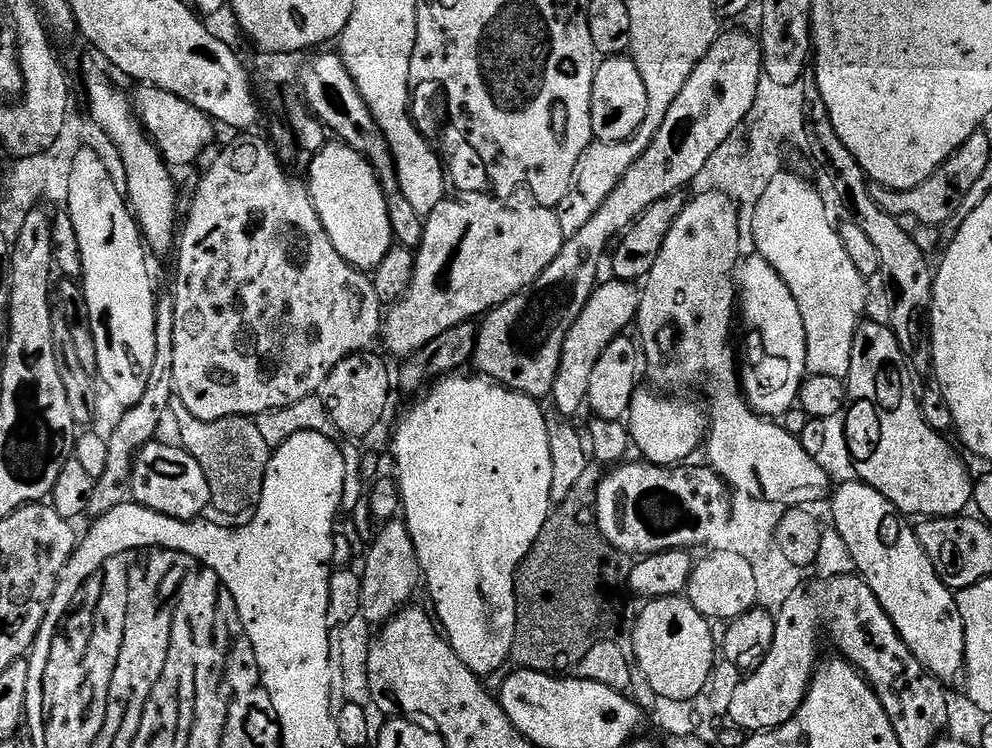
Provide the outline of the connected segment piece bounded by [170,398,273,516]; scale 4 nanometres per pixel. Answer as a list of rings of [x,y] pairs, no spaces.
[[[179,398],[173,399],[170,409],[171,419],[176,419],[176,428],[180,431],[179,443],[184,451],[190,453],[202,466],[202,474],[206,474],[206,482],[210,486],[211,507],[217,508],[224,516],[240,516],[247,508],[255,509],[260,503],[260,495],[264,493],[264,479],[268,464],[272,461],[273,449],[266,446],[255,419],[247,416],[227,416],[221,420],[199,420],[186,410]]]

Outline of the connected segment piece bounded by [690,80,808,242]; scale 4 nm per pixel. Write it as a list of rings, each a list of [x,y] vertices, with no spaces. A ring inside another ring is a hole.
[[[762,80],[755,98],[753,115],[756,120],[756,140],[744,154],[734,144],[723,144],[709,161],[702,166],[691,183],[691,189],[697,194],[712,191],[726,193],[735,201],[739,210],[739,238],[742,242],[752,240],[754,214],[758,202],[766,190],[775,185],[780,173],[778,166],[778,145],[800,143],[807,137],[808,111],[805,100],[804,84],[782,84]]]

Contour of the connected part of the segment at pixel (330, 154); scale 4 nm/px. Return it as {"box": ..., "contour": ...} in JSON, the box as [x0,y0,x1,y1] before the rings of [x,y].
{"box":[306,142,394,270],"contour":[[[328,142],[311,157],[306,187],[334,250],[346,263],[374,270],[394,247],[386,198],[371,161],[343,142]]]}

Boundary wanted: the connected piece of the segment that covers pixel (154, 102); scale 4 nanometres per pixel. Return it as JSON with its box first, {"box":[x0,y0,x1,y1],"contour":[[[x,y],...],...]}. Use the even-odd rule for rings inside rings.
{"box":[134,86,217,170],"contour":[[[144,86],[134,96],[134,107],[152,141],[160,149],[164,163],[179,170],[192,164],[212,144],[216,136],[217,125],[198,106],[190,106],[178,94],[170,94],[161,88]],[[216,127],[216,128],[215,128]]]}

